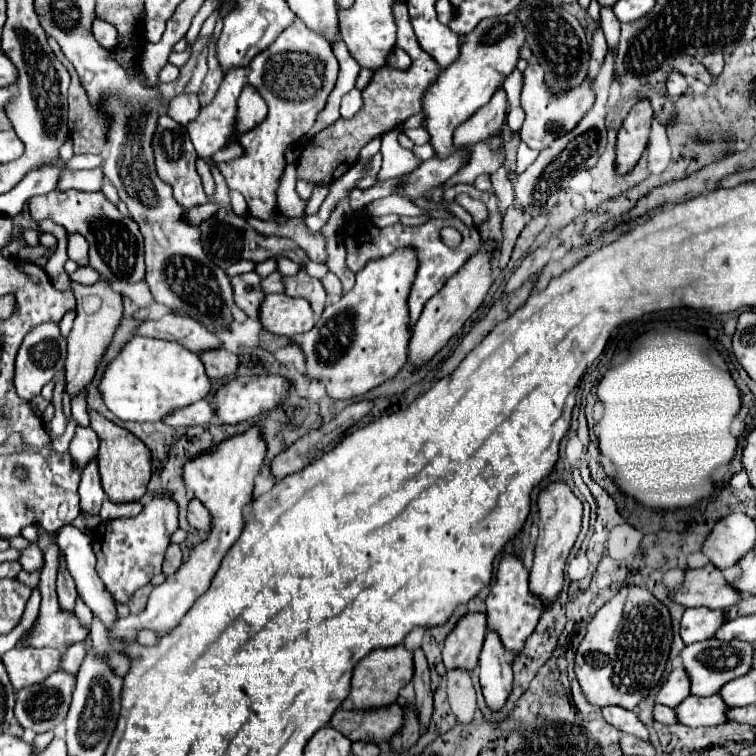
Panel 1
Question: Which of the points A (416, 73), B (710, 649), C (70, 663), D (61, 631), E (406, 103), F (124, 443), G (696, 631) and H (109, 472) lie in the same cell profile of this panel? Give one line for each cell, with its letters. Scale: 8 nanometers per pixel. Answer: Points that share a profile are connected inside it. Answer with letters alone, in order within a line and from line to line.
A E
B
C
D
F H
G

